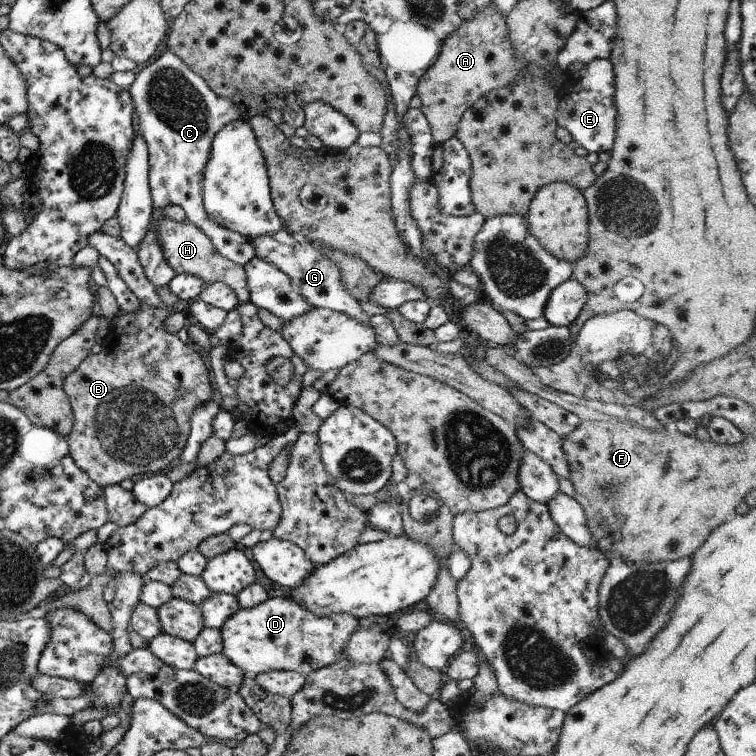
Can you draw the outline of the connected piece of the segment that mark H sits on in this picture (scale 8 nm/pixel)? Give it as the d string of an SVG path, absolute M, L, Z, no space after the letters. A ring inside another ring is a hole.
M161 214L152 219L150 228L155 230L158 245L161 246L161 252L163 252L163 258L165 258L169 268L173 270L175 275L191 274L191 276L200 278L203 285L222 282L233 290L238 302L249 301L243 267L231 262L224 256L219 256L205 233L193 226L189 220L184 218L181 222L173 222L173 220L169 220Z

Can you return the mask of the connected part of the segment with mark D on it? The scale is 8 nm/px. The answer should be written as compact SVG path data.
M287 597L267 598L261 604L253 608L239 608L233 616L229 616L223 626L219 628L221 635L221 652L227 660L242 670L243 676L254 678L257 674L269 671L293 671L306 677L313 670L335 664L343 659L343 646L349 640L349 636L358 628L358 620L351 618L349 614L333 614L329 618L325 616L313 616L305 608L301 608L297 602Z

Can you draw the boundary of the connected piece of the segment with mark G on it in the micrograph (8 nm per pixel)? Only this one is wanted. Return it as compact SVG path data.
M286 229L277 230L273 234L263 234L257 238L249 238L247 242L253 246L255 257L273 265L277 270L288 276L292 288L300 293L305 302L313 307L327 308L337 312L347 314L349 318L359 320L359 324L370 326L370 317L363 314L356 300L345 292L345 286L341 282L341 274L333 262L329 262L317 247L308 243L305 239L300 239L291 235Z

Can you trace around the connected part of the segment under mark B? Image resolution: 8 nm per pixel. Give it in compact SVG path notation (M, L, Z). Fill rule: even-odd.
M139 301L137 312L123 312L129 320L123 328L123 340L105 346L97 354L89 353L71 374L63 379L62 389L69 399L73 424L67 434L69 456L93 482L102 489L122 480L138 480L146 475L164 473L180 456L190 431L190 416L201 404L212 400L210 370L205 359L191 343L183 343L177 334L167 332L163 322L174 307L161 304L157 308Z

